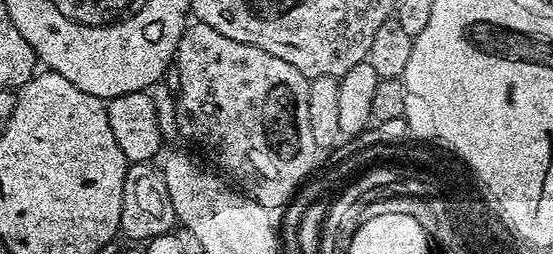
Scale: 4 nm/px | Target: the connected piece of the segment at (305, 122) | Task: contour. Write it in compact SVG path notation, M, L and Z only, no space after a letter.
M197 22L184 28L176 50L174 75L175 71L180 87L178 83L174 118L181 133L190 142L197 143L210 158L216 159L219 170L248 198L269 209L283 208L300 184L313 174L312 166L318 155L310 130L309 79L298 73L294 65L286 65L286 61L271 53L234 41L218 33L218 29Z

